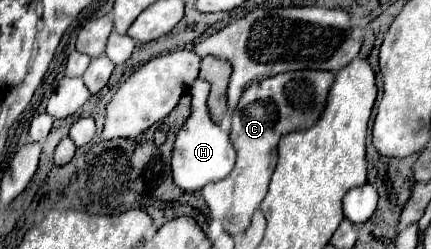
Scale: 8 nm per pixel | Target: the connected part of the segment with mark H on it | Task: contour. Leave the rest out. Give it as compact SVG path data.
M200 79L194 81L194 85L190 89L192 113L186 119L186 123L182 125L182 129L176 133L176 141L174 141L172 175L174 175L174 183L184 191L200 191L208 183L222 181L232 171L234 161L236 161L236 153L230 143L228 133L222 131L216 123L212 123L212 119L208 115L208 107L206 107L208 91L210 91L210 87L206 81L200 81Z

